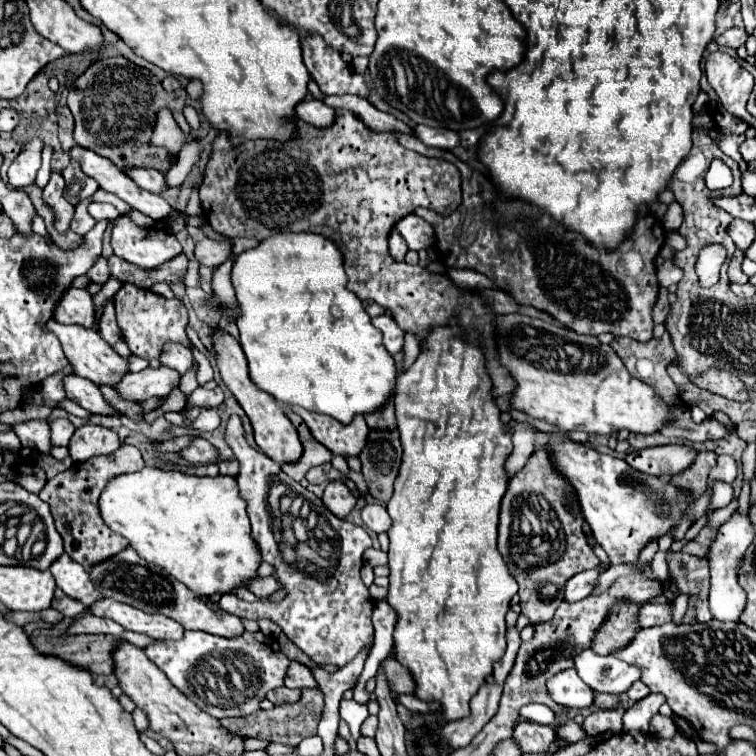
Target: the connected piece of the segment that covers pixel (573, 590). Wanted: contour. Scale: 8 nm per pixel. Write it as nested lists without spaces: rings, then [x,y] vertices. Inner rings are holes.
[[[598,569],[582,571],[574,577],[570,577],[570,581],[566,581],[564,601],[566,603],[576,603],[576,601],[582,601],[584,597],[588,597],[592,587],[596,585],[596,579],[598,579]]]

